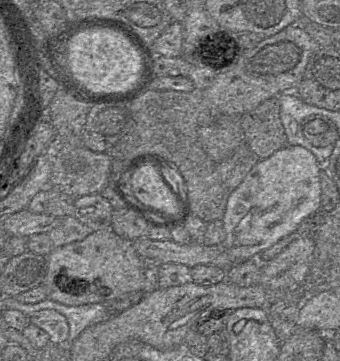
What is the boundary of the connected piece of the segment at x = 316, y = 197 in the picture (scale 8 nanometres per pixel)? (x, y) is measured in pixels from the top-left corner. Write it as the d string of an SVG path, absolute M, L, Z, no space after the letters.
M288 144L252 167L230 194L222 218L226 236L221 246L235 263L257 259L264 250L293 233L303 219L320 210L322 168L311 151Z

